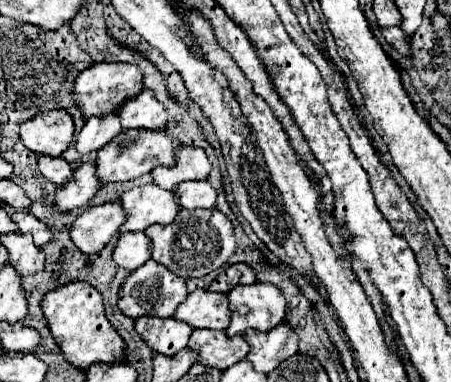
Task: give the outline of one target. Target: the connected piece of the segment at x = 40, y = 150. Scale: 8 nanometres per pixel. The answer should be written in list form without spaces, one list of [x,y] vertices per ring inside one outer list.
[[[52,110],[20,124],[22,144],[38,156],[60,156],[72,142],[74,122],[64,110]]]

